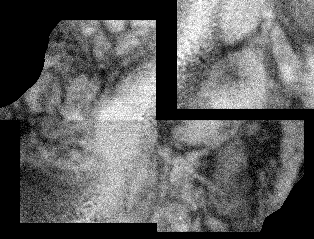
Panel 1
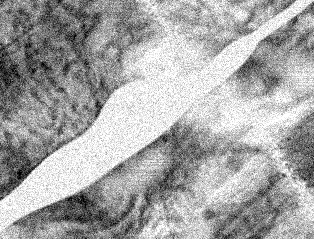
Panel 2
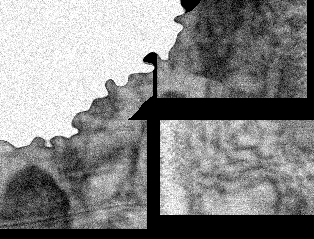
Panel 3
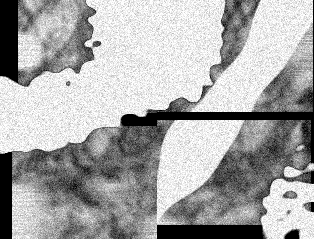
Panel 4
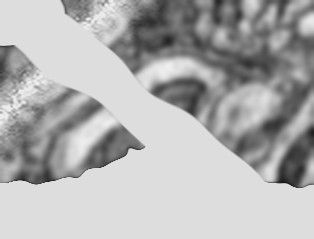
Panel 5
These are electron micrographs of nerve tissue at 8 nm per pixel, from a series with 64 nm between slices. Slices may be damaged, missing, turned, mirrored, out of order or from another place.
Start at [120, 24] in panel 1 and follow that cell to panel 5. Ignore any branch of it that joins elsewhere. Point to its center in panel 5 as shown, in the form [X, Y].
[226, 11]

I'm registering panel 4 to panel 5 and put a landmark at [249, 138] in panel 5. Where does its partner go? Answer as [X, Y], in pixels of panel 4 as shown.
[257, 156]

